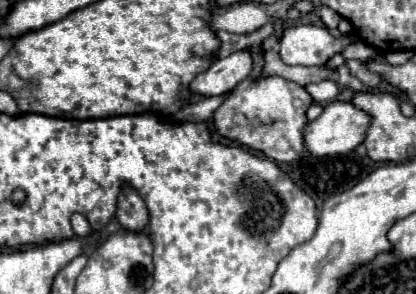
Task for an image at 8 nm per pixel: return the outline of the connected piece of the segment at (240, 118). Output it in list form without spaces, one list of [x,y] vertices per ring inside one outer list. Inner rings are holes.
[[[270,22],[264,24],[260,30],[244,36],[230,34],[224,30],[216,32],[220,40],[220,48],[214,52],[214,58],[226,58],[238,50],[250,50],[254,66],[252,72],[224,98],[224,102],[212,114],[212,124],[222,138],[236,140],[238,144],[248,146],[252,150],[260,150],[270,160],[292,162],[304,150],[302,130],[308,124],[306,108],[312,104],[312,96],[296,82],[290,82],[280,76],[262,76],[262,68],[264,68],[262,42],[268,40],[272,32],[274,28]]]

